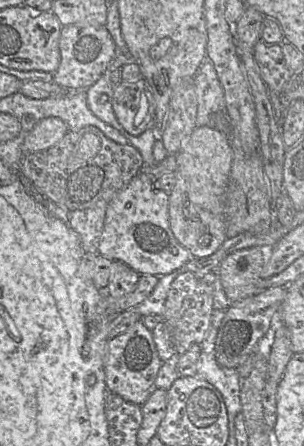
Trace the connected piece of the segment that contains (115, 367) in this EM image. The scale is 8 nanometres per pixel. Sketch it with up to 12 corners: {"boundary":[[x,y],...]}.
{"boundary":[[141,321],[107,342],[106,388],[142,406],[162,363]]}

